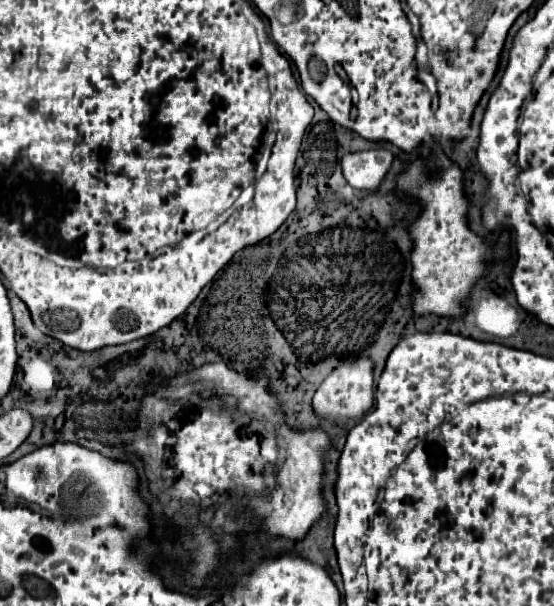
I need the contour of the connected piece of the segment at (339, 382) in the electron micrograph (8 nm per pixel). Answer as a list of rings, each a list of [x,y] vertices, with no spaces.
[[[370,357],[344,359],[320,385],[314,395],[314,409],[320,419],[348,419],[362,417],[372,409],[374,401],[374,361]]]

